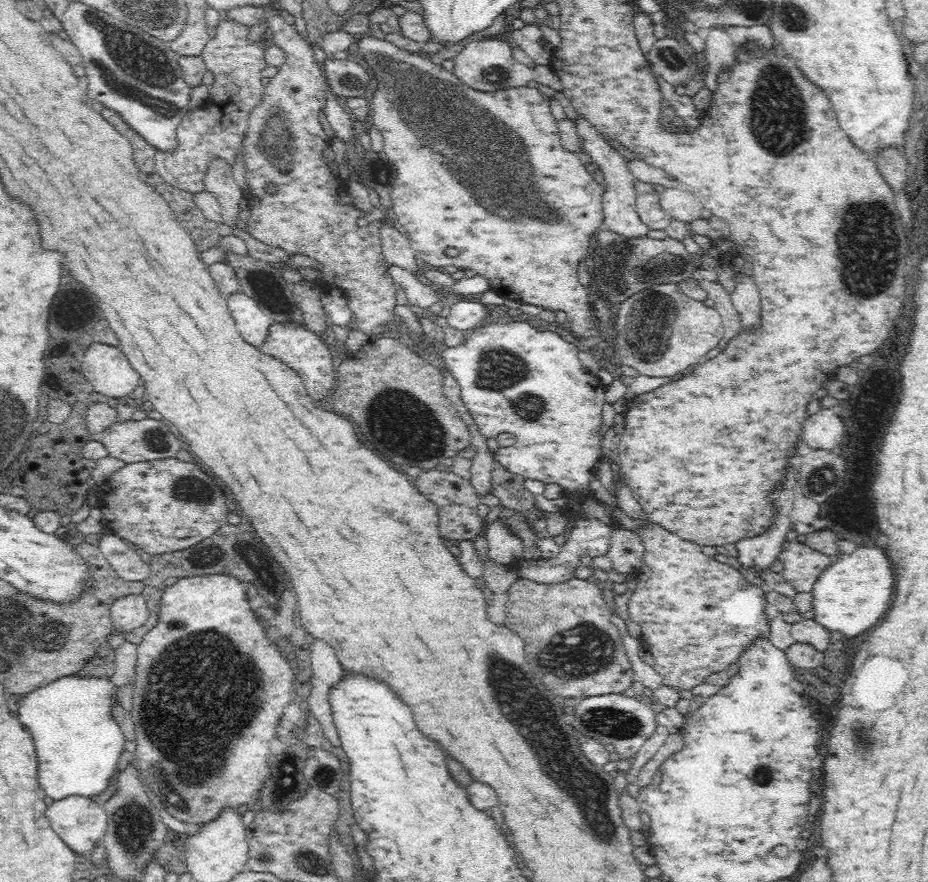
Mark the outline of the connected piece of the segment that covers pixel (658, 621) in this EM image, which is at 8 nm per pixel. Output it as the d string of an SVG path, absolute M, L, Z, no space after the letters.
M651 524L638 527L638 536L645 546L638 584L628 600L628 614L640 626L644 637L643 648L652 654L652 668L661 676L663 684L676 690L690 690L704 682L706 676L718 672L740 658L743 651L756 640L764 640L771 635L770 619L764 613L765 588L747 580L740 569L724 562L716 562L706 556L701 545L682 540L674 533Z

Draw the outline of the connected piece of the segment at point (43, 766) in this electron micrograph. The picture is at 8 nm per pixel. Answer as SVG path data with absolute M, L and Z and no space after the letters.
M68 674L48 682L46 686L38 686L26 692L24 698L18 702L16 718L34 738L33 747L38 756L38 780L46 796L60 800L73 794L85 797L99 795L108 786L112 774L118 771L118 758L124 751L126 741L118 723L112 717L118 687L119 683L106 676Z

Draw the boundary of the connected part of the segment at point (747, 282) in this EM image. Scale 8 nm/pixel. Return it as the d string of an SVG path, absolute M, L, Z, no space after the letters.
M736 272L734 278L732 278L732 282L734 282L734 288L730 292L730 300L734 308L739 312L742 324L752 324L752 320L756 320L756 286L752 284L752 278L742 272Z

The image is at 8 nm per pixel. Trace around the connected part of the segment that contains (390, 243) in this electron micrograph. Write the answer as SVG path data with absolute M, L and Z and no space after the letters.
M384 223L381 229L381 249L389 264L407 270L414 278L422 275L411 244L394 226Z

